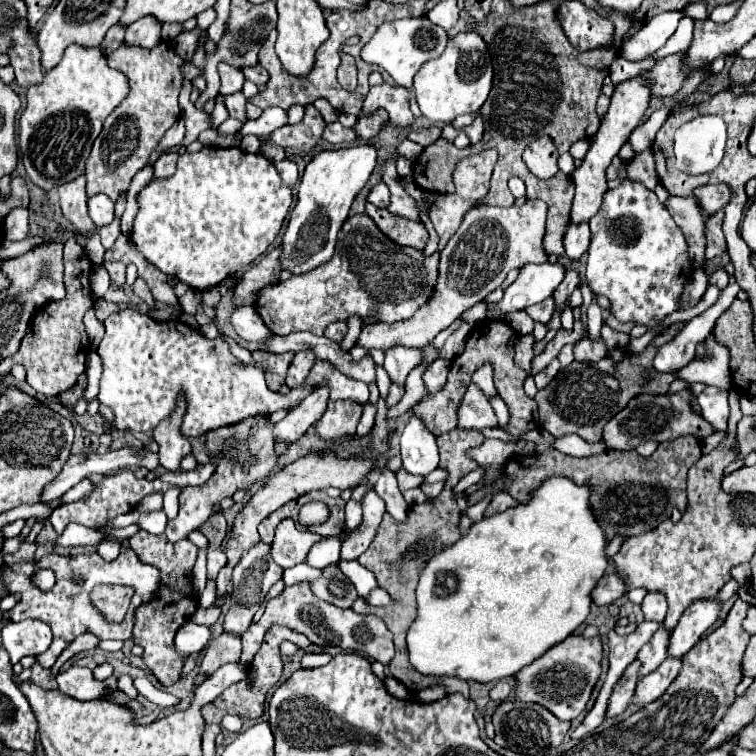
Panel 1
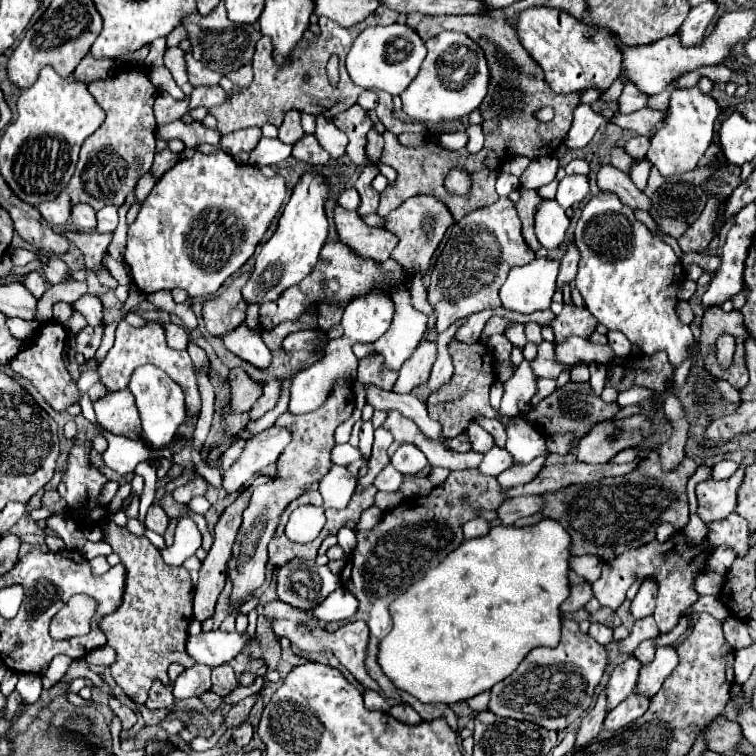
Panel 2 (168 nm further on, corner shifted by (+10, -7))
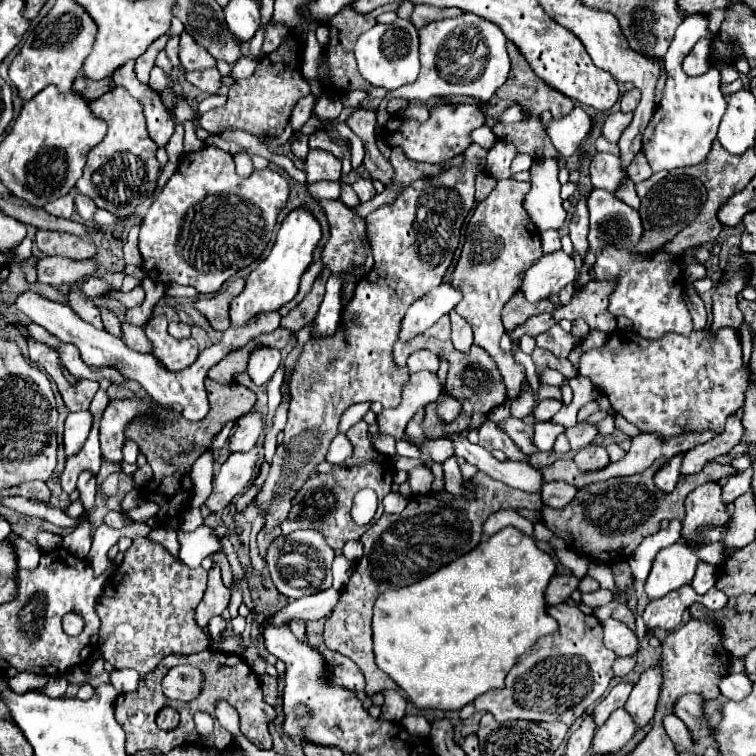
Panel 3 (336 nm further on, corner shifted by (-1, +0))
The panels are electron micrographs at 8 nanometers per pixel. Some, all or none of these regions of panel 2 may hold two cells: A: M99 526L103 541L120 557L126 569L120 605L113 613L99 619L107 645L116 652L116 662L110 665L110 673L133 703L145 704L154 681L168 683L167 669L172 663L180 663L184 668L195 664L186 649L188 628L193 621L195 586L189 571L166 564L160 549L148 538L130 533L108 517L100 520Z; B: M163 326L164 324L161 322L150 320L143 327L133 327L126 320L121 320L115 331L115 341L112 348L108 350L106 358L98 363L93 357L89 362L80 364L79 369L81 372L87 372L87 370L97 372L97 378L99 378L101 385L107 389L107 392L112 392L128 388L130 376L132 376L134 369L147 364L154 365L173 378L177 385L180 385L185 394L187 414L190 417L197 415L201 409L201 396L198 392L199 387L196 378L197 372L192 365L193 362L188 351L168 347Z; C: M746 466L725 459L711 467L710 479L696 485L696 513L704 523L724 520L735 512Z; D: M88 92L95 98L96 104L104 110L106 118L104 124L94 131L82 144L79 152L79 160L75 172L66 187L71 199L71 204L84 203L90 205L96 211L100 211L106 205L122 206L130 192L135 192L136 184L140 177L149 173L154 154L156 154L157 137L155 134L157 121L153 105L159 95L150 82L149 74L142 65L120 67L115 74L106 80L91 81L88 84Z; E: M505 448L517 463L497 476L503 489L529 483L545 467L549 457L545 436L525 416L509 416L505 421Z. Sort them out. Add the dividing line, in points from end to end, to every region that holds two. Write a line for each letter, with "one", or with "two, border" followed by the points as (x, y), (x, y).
A: one
B: one
C: two, border (739, 466), (728, 478), (711, 478)
D: one
E: two, border (548, 454), (538, 454), (527, 462), (517, 463)

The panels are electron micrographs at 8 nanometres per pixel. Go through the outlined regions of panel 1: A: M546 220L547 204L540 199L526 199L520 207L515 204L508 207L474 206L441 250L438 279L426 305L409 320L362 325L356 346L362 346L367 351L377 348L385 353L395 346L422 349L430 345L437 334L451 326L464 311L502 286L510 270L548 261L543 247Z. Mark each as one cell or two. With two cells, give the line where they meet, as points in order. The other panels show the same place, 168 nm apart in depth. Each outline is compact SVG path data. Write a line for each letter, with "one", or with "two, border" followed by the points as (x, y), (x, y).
A: one

